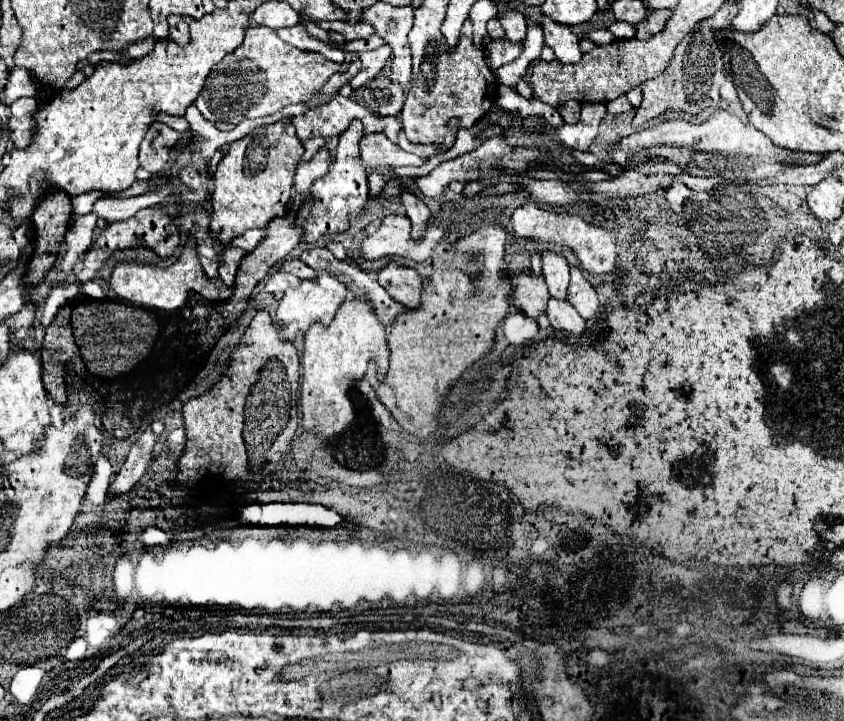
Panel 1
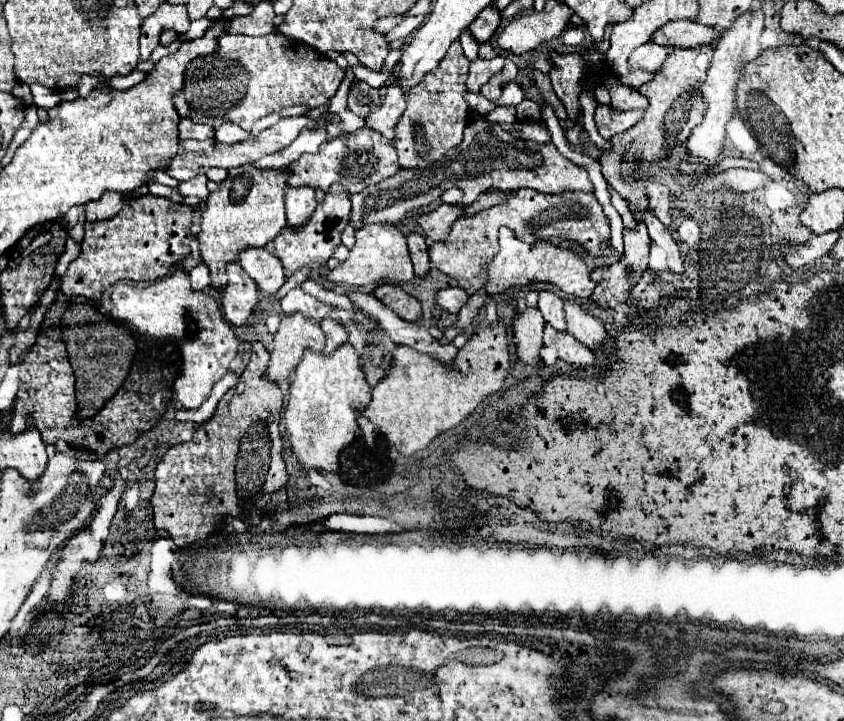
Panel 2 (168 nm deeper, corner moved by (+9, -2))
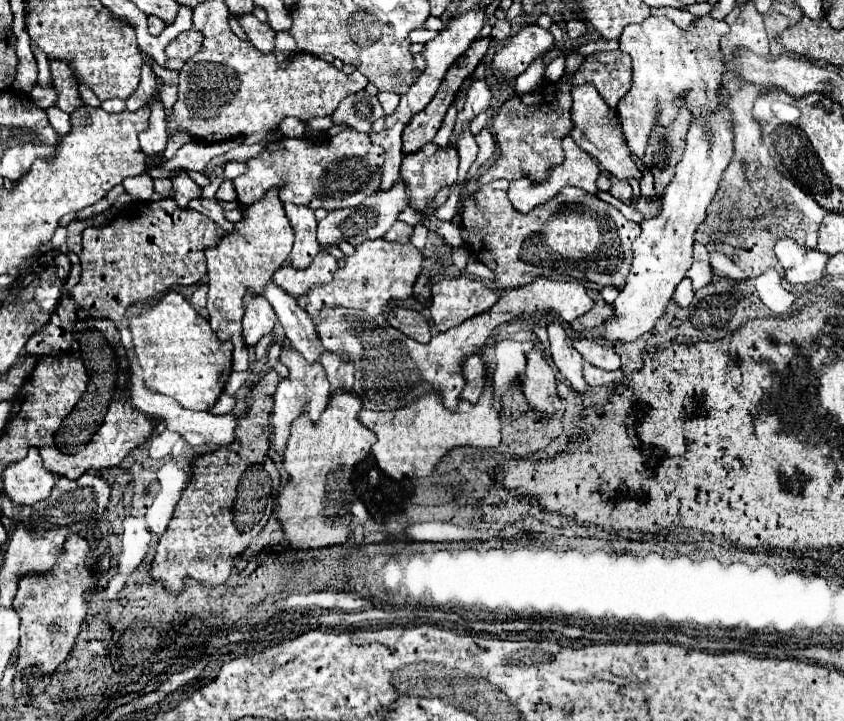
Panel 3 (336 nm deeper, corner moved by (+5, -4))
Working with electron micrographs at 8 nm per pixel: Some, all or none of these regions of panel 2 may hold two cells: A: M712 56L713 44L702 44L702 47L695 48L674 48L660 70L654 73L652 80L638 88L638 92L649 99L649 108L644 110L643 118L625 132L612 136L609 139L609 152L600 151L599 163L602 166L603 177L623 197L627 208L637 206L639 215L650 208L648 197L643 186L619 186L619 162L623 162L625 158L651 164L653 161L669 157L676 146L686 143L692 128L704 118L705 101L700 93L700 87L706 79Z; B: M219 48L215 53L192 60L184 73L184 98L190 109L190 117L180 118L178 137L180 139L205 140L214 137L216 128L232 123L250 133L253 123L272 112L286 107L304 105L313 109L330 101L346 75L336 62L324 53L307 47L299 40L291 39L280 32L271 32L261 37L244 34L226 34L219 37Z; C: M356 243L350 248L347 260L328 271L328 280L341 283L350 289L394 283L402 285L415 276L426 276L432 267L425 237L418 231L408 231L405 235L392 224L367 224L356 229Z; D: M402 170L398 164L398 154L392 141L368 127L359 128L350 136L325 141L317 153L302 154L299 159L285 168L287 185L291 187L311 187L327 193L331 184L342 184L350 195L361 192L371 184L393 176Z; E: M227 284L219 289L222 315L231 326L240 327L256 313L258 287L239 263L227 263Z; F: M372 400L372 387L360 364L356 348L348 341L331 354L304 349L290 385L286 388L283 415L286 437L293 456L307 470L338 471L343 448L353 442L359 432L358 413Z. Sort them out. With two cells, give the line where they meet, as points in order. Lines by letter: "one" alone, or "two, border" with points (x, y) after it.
A: one
B: two, border (189, 119), (200, 124), (207, 124), (214, 129)
C: two, border (406, 235), (406, 245), (415, 275)
D: one
E: one
F: one

